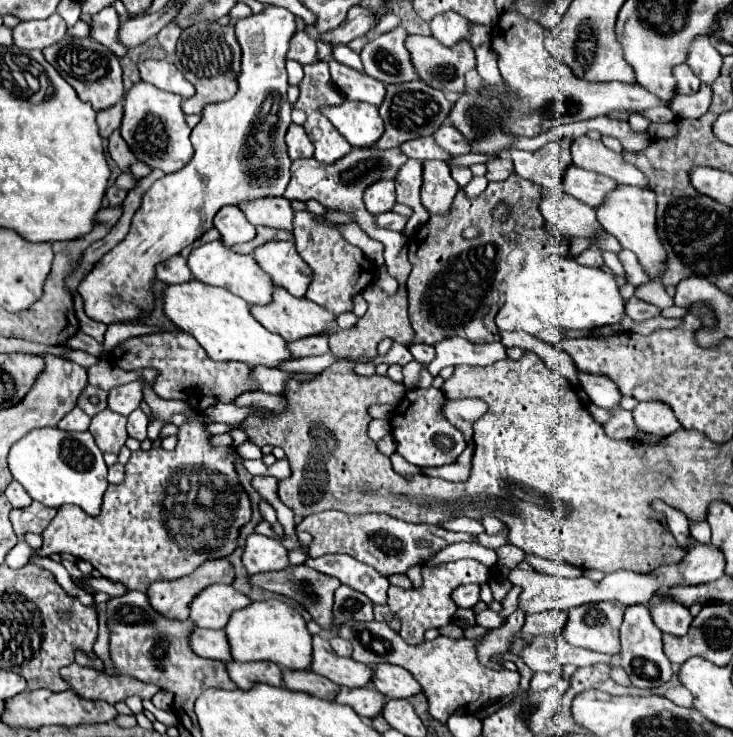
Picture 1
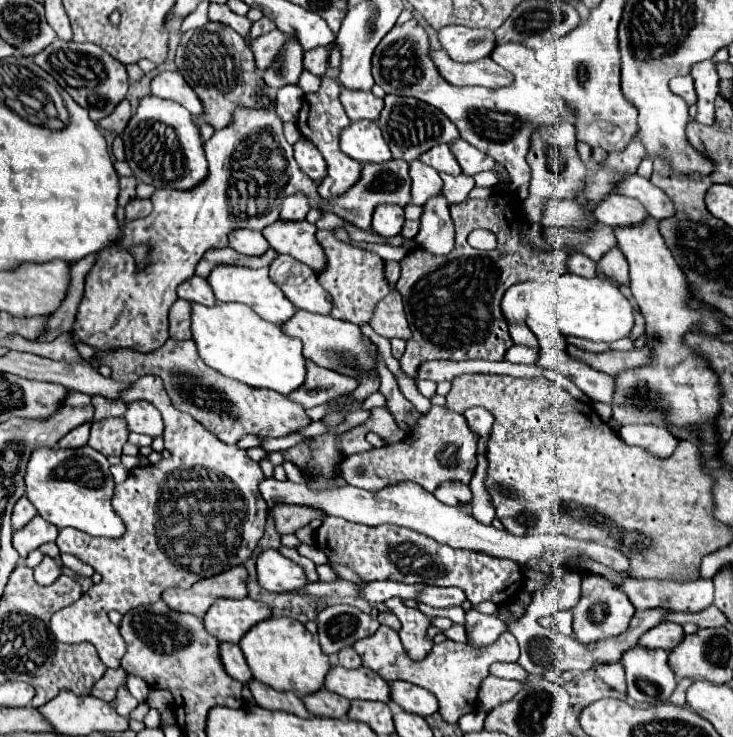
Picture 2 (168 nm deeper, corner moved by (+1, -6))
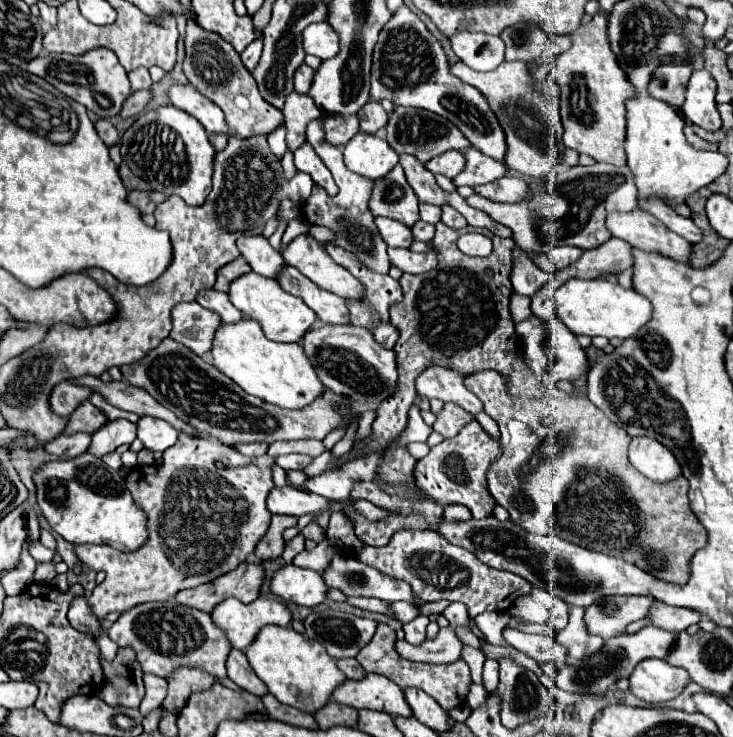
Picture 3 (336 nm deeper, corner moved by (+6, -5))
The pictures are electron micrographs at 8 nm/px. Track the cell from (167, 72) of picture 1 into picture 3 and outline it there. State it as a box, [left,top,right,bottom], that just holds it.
[168,83,228,135]

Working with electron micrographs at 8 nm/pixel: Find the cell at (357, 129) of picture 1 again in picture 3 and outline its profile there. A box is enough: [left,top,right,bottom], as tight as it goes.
[344,131,398,181]

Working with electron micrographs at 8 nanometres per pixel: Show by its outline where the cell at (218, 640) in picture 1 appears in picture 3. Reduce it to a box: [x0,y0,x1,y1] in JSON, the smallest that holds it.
[226,649,268,697]

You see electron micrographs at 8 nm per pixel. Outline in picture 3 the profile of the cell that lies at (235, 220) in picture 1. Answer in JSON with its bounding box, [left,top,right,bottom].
[238,235,286,277]

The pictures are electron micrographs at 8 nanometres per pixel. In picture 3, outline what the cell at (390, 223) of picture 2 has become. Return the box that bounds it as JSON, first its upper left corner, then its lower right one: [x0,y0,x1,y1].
[374,217,412,247]

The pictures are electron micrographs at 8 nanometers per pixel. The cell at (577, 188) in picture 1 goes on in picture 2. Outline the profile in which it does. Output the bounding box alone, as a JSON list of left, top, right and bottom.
[595,194,649,228]

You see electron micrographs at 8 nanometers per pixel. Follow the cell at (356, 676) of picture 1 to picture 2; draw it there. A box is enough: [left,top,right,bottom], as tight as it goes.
[325,666,391,702]

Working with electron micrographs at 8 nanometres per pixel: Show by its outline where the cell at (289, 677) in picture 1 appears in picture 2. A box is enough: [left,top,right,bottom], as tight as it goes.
[303,688,351,718]

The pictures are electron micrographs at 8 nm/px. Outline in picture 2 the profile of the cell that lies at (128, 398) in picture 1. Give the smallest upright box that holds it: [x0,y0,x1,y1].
[125,400,165,438]

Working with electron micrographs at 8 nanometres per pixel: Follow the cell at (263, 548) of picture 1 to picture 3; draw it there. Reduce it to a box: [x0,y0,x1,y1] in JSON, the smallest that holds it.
[270,563,326,607]

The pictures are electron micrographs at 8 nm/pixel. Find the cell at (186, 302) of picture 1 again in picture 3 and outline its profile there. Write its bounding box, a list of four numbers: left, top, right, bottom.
[208,319,324,407]

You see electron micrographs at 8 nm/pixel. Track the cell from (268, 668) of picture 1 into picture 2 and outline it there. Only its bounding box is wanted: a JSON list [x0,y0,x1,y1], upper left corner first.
[247,680,309,718]

